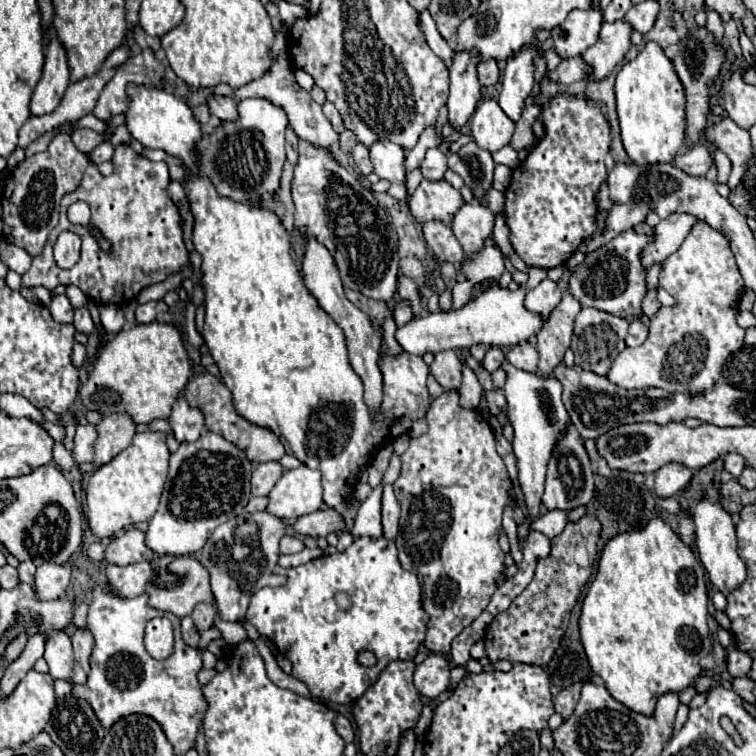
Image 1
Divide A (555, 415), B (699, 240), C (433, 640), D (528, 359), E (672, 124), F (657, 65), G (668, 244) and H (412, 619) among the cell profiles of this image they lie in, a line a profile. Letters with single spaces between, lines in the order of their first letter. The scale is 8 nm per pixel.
A
B
C
D
E F
G
H

